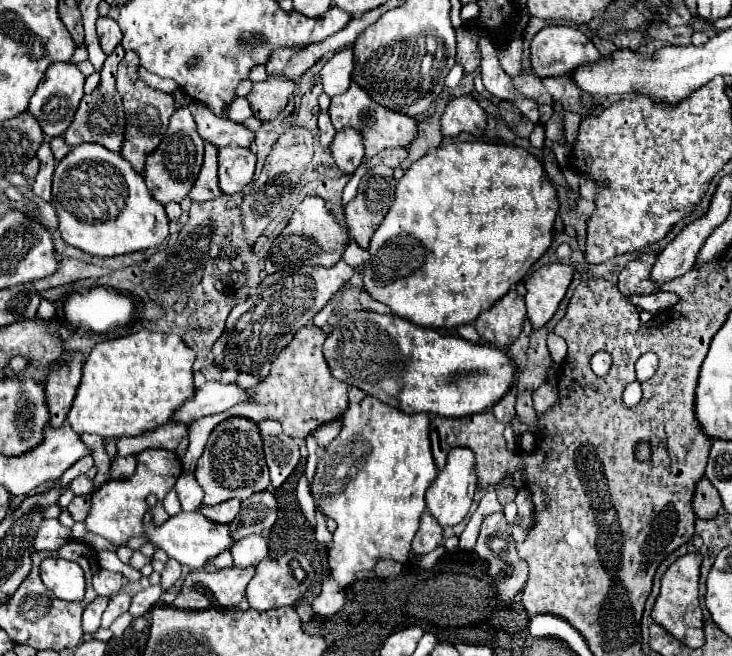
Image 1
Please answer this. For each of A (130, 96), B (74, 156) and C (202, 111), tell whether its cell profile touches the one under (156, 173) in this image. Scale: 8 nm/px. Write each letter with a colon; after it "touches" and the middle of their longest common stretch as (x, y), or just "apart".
A: touches (160, 141)
B: touches (150, 191)
C: touches (196, 124)

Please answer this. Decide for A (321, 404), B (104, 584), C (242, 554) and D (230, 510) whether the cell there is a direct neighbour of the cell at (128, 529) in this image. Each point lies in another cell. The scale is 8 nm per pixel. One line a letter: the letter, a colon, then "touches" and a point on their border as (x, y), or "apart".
A: touches (181, 463)
B: apart
C: apart
D: apart

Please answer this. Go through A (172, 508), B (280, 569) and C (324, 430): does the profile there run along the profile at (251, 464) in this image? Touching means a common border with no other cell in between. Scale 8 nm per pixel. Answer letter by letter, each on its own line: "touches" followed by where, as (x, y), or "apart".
A: apart
B: apart
C: apart

